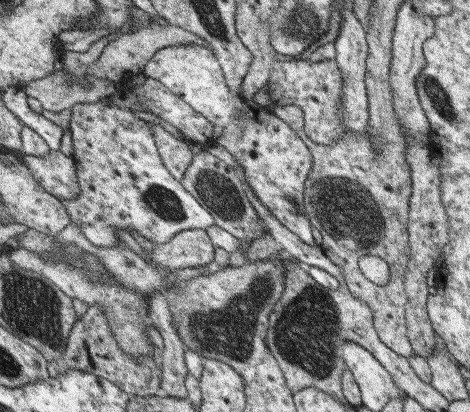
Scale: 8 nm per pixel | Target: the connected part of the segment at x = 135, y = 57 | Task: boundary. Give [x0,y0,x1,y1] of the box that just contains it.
[85,22,213,82]

